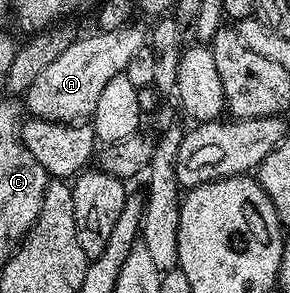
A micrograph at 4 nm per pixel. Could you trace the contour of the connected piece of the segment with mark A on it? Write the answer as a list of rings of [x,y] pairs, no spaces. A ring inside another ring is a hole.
[[[131,22],[111,32],[98,30],[95,33],[95,36],[83,35],[72,42],[60,54],[60,58],[49,63],[32,82],[24,93],[24,108],[31,117],[60,120],[64,124],[82,122],[93,117],[96,102],[100,102],[100,94],[104,94],[104,86],[108,86],[112,78],[125,73],[132,54],[139,52],[148,40],[138,22]]]

